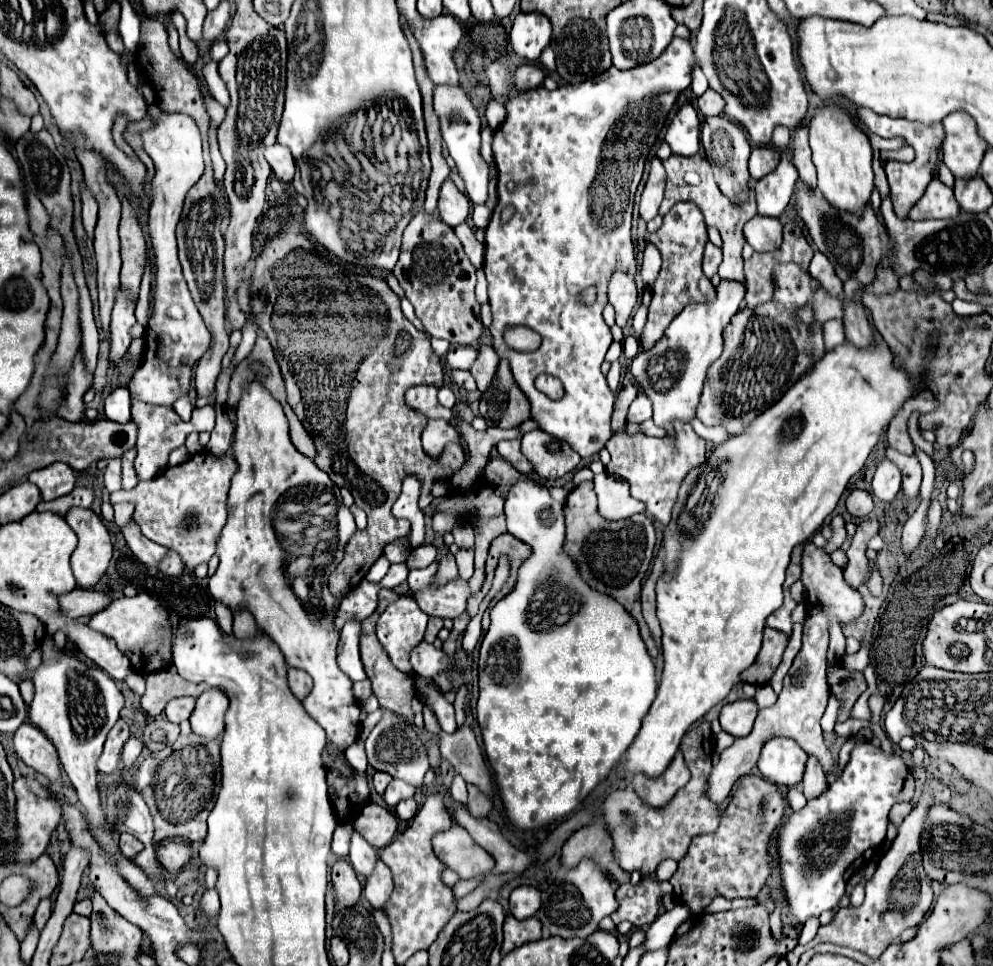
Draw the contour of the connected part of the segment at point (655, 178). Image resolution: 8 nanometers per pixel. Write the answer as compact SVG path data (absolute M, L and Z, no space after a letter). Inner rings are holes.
M653 157L649 179L645 183L645 189L643 189L643 195L641 195L641 203L639 203L639 213L641 213L641 217L645 221L651 221L659 211L659 205L663 201L665 179L667 179L667 173L665 173L665 167L663 167L661 159Z

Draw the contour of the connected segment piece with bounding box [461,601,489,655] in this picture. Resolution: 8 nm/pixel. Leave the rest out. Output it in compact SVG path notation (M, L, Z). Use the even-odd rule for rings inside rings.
M483 601L483 609L469 621L469 625L467 625L467 629L465 629L465 633L463 633L463 641L461 641L461 647L463 647L463 651L467 653L467 655L471 655L473 653L473 649L475 649L481 638L481 615L483 615L483 611L487 609L487 605L489 603L485 603Z

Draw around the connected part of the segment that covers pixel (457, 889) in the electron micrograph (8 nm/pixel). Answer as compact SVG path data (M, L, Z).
M471 879L471 881L457 881L455 885L453 885L453 895L455 897L463 897L463 895L467 895L469 891L473 891L477 885L479 885L479 881L483 881L483 879Z

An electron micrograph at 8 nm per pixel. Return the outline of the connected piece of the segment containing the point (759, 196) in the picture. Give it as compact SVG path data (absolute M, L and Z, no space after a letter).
M789 155L781 157L779 167L773 173L769 173L767 177L759 179L755 185L757 213L777 219L787 209L797 179L799 179L799 175L797 175L797 169L791 163Z

